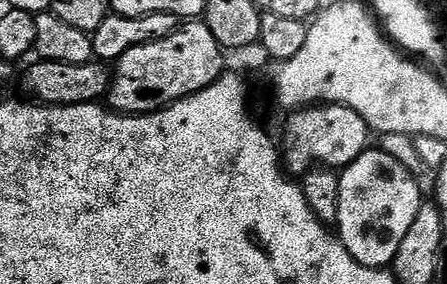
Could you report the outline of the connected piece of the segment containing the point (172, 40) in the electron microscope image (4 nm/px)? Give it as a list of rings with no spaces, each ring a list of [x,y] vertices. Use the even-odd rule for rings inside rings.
[[[186,20],[171,35],[143,43],[139,47],[131,47],[131,51],[117,60],[107,94],[108,108],[130,115],[166,109],[185,97],[211,87],[211,83],[219,80],[227,69],[225,57],[226,50],[222,49],[215,35],[211,35],[204,20]]]

